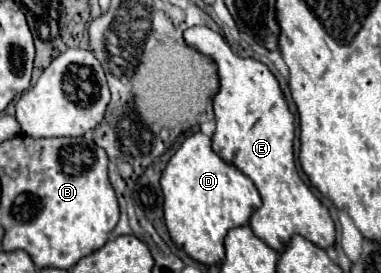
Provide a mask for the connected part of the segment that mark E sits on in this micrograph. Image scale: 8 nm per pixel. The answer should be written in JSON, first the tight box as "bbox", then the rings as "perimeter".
{"bbox":[184,27,336,253],"perimeter":[[[208,27],[186,29],[184,41],[204,57],[212,59],[218,69],[220,87],[212,99],[216,121],[212,149],[248,175],[262,197],[262,205],[250,217],[250,229],[278,253],[284,251],[290,237],[296,233],[324,249],[334,245],[336,229],[330,211],[318,201],[296,171],[292,149],[294,115],[288,111],[278,79],[264,63],[234,53],[222,35]]]}

